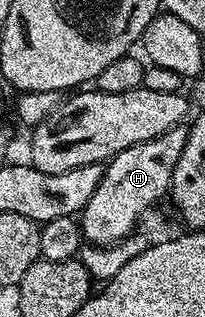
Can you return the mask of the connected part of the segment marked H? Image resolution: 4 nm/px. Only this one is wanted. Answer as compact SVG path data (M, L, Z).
M182 123L155 139L145 140L117 153L106 164L99 187L82 210L79 219L82 236L92 244L111 244L130 234L139 215L170 190L175 164L187 138L189 128Z

